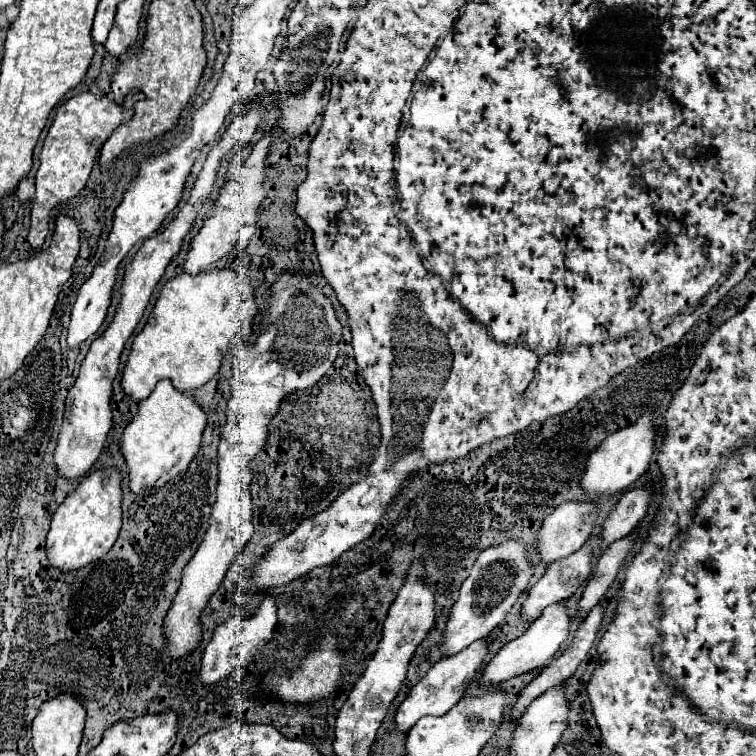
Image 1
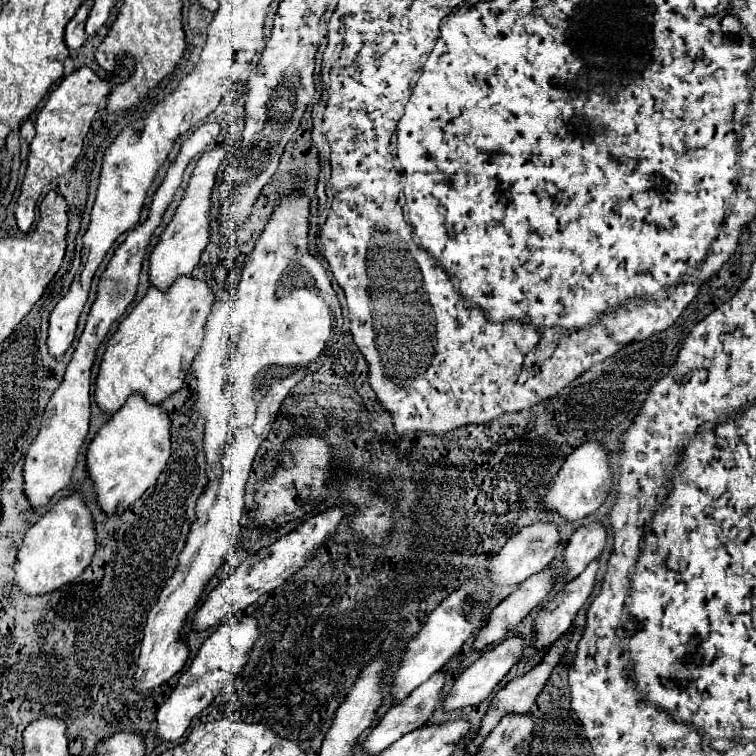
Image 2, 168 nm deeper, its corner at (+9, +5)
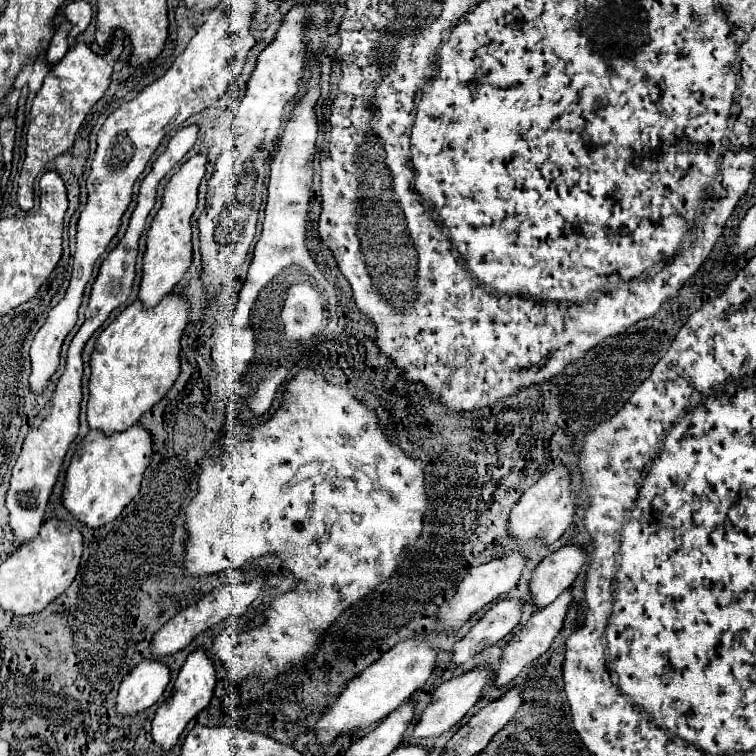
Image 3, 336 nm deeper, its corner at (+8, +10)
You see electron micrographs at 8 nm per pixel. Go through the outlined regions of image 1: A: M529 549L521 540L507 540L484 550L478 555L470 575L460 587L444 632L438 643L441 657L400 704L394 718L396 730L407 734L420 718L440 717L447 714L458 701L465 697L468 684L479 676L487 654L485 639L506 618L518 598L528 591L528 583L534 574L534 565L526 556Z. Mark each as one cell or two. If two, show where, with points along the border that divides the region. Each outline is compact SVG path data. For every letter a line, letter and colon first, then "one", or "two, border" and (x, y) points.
A: two, border (484, 639), (473, 641), (454, 655), (441, 657)

